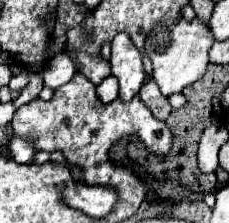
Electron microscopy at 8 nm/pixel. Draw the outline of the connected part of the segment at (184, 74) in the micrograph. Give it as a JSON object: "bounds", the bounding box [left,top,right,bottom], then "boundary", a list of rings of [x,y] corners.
{"bounds":[145,18,213,96],"boundary":[[[197,18],[193,22],[187,20],[163,20],[157,26],[153,26],[153,32],[149,32],[145,42],[145,54],[151,58],[153,64],[153,80],[157,82],[163,96],[171,96],[177,92],[183,92],[189,84],[203,78],[209,58],[207,52],[213,46],[213,34],[207,26],[203,26]]]}

